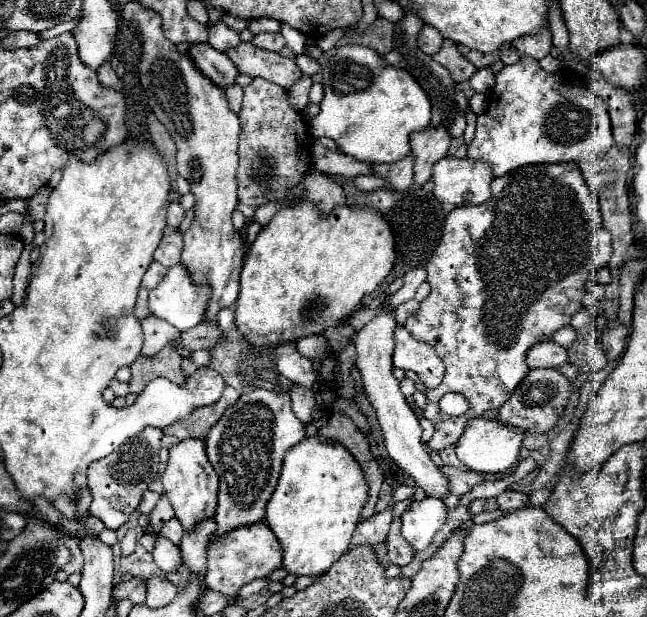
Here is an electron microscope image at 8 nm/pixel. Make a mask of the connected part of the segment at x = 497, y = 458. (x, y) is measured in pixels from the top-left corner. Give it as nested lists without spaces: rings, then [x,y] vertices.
[[[475,418],[475,420],[469,420],[463,436],[455,444],[455,450],[457,450],[457,458],[469,470],[483,472],[483,474],[501,474],[519,462],[521,440],[523,440],[523,432],[517,432],[513,428],[505,428],[505,426],[497,424],[495,420]]]

